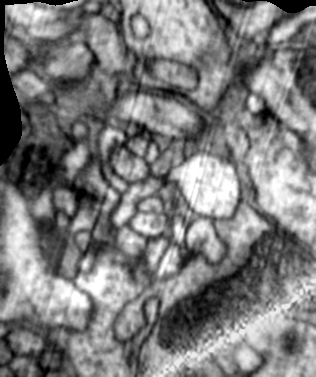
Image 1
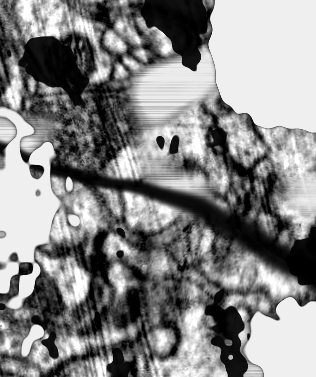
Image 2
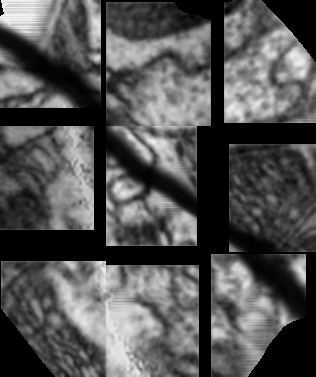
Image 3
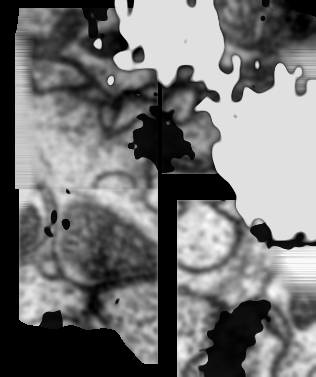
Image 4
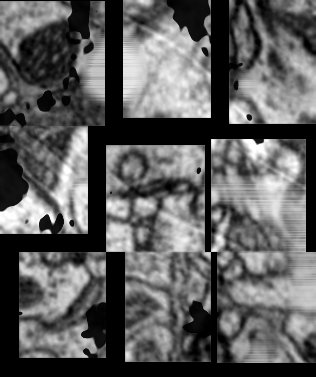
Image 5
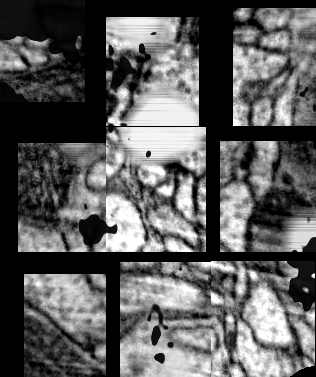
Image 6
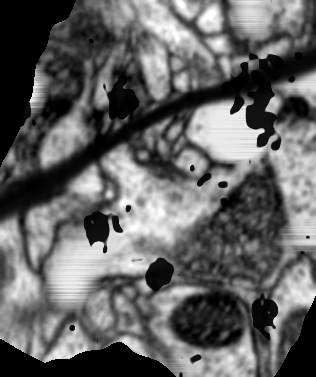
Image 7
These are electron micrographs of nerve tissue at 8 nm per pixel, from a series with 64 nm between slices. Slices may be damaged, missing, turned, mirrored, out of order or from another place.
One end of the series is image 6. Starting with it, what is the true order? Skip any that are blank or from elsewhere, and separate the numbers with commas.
6, 1, 3, 2, 7, 5, 4

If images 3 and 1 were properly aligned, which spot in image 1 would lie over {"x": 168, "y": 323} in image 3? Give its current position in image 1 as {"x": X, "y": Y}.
{"x": 96, "y": 335}

